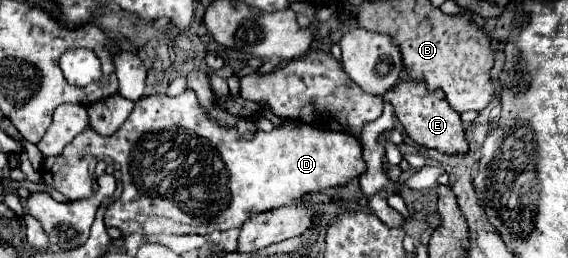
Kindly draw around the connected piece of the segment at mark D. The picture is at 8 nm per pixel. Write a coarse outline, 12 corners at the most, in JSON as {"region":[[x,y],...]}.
{"region":[[193,90],[91,128],[41,180],[93,196],[89,156],[123,192],[105,224],[209,234],[367,172],[345,132],[245,140]]}

